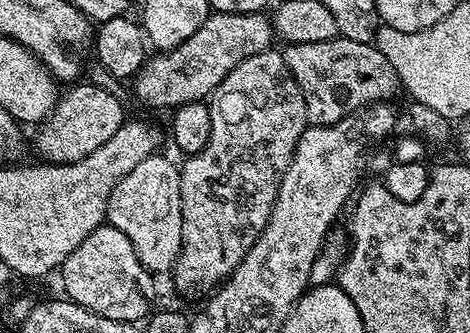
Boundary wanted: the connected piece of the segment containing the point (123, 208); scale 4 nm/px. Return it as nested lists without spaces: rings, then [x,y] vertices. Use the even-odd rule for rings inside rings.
[[[163,153],[150,155],[137,165],[137,169],[133,169],[133,173],[121,177],[109,197],[106,222],[129,237],[139,263],[152,273],[170,272],[181,253],[179,169],[180,164],[166,159]]]

